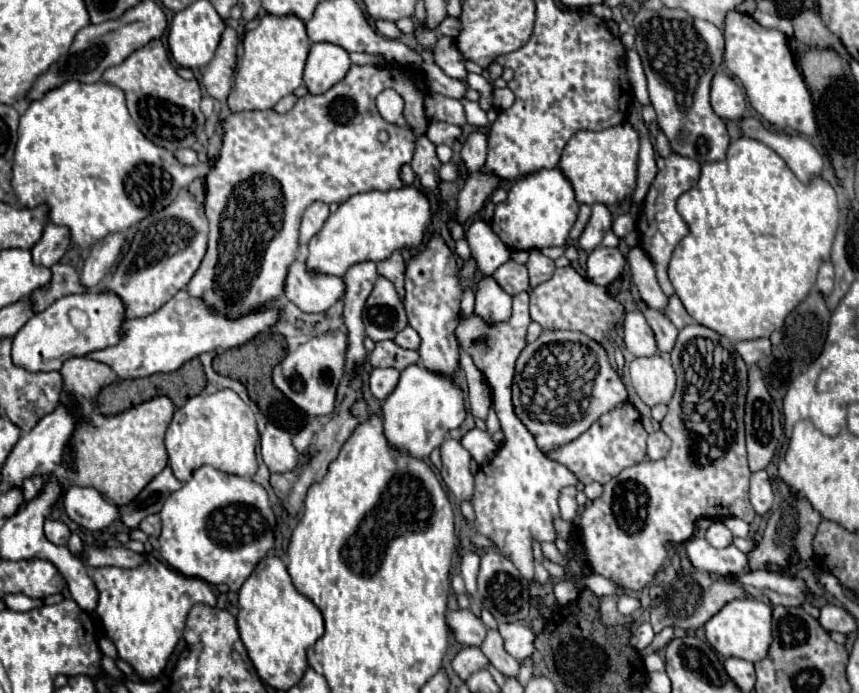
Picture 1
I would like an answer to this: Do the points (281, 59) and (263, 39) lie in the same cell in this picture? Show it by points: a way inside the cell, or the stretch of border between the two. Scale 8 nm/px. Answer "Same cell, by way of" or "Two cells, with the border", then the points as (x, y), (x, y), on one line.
Same cell, by way of (274, 48)

